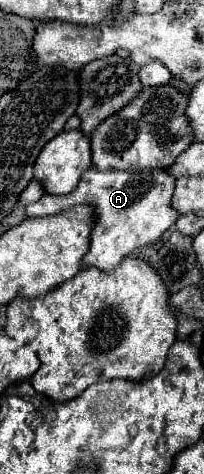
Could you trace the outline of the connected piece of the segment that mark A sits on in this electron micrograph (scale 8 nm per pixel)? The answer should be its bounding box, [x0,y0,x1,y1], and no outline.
[26,168,176,272]

